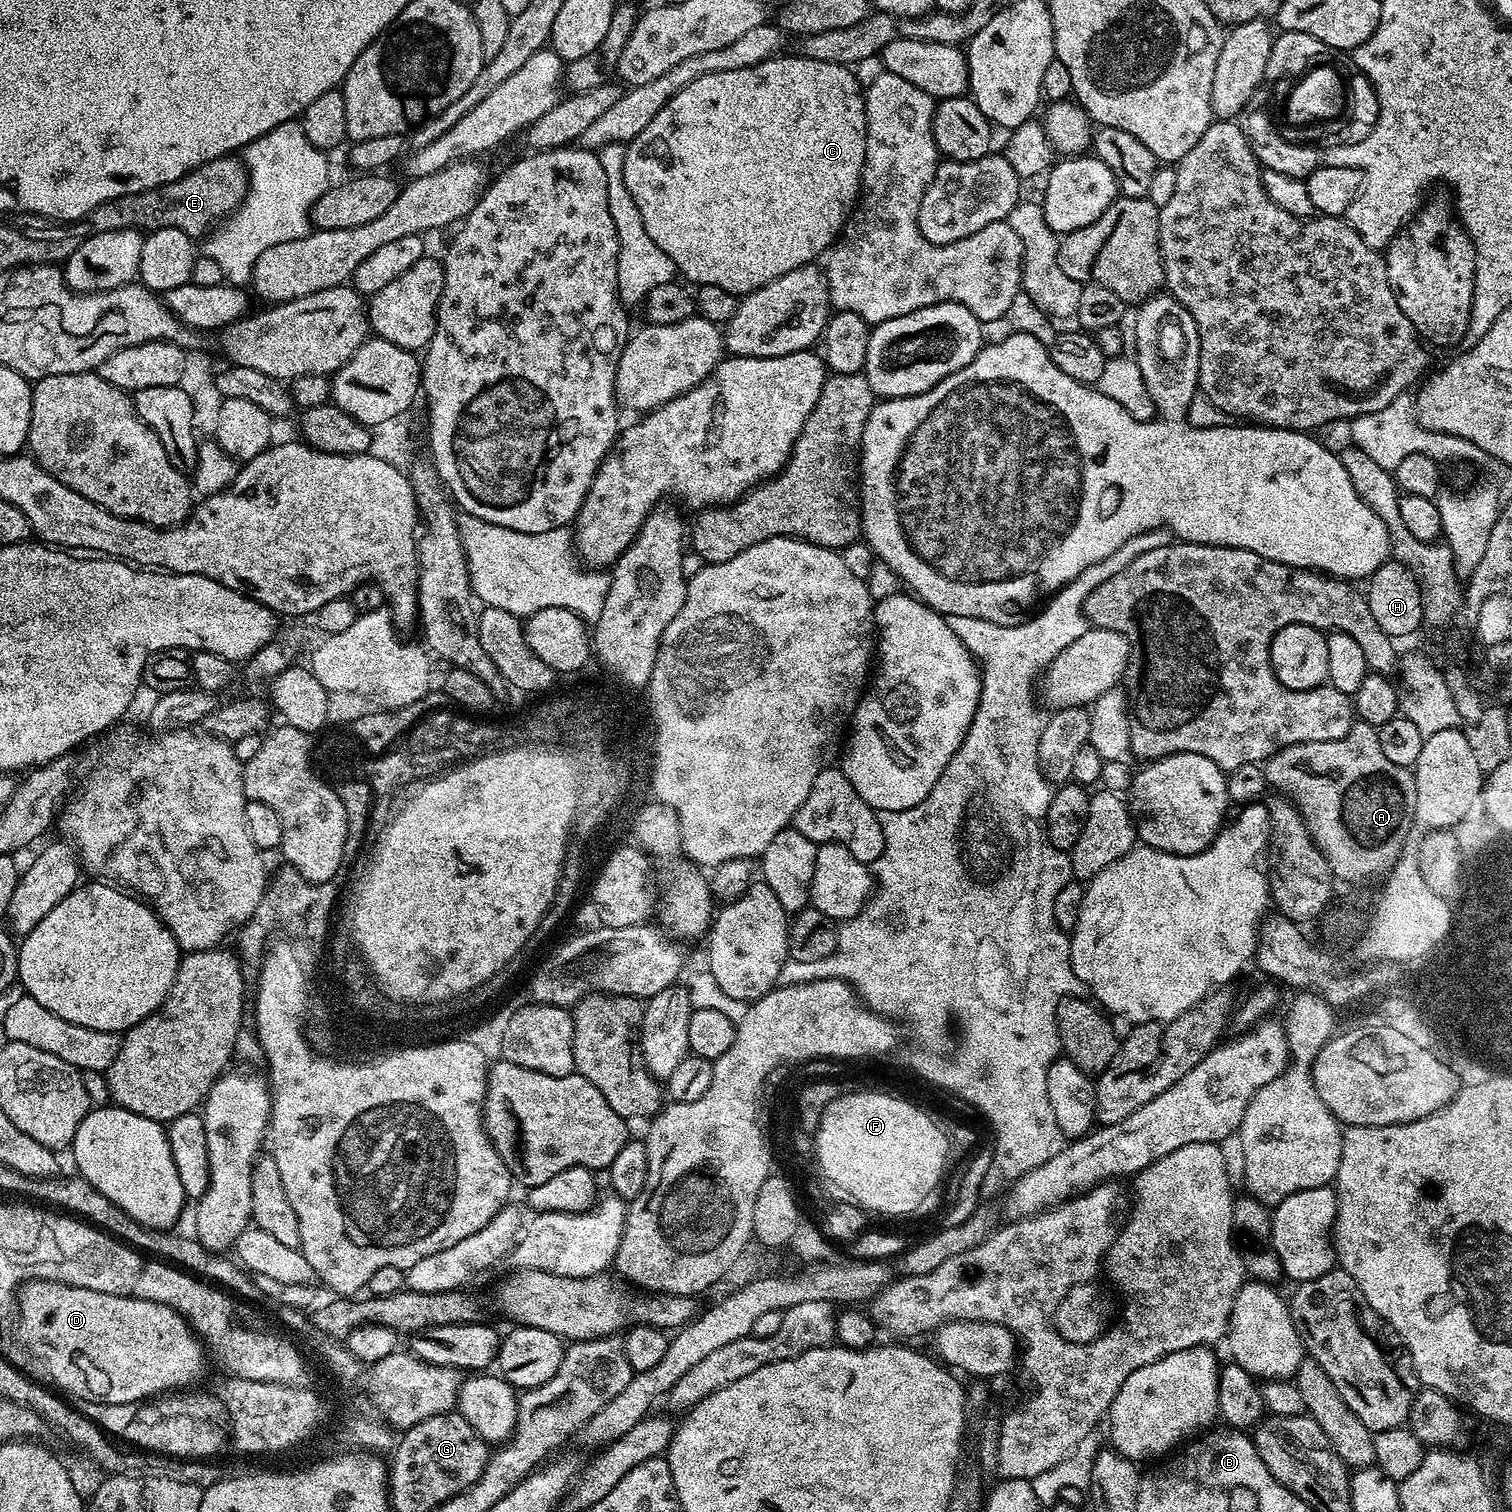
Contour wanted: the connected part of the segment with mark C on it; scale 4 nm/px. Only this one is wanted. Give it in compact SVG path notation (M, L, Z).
M799 54L788 55L774 56L746 70L726 70L722 74L694 78L694 82L690 82L686 90L674 94L674 98L670 98L670 102L666 102L666 106L654 114L654 122L650 122L650 126L628 141L625 147L624 181L626 190L630 190L630 198L634 198L634 206L638 206L642 214L642 226L646 226L646 234L654 238L658 250L670 258L677 273L693 285L722 286L722 290L743 298L749 292L766 286L774 278L790 274L790 270L798 270L804 264L819 261L819 256L821 259L836 243L844 231L844 223L856 207L860 194L860 175L866 158L866 110L862 84L860 88L852 73L855 71L849 65L818 62Z

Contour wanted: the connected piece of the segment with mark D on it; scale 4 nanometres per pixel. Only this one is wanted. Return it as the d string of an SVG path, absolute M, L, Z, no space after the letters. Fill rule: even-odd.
M28 1278L20 1285L16 1294L16 1307L18 1309L18 1336L28 1352L32 1353L43 1365L43 1371L57 1384L61 1393L74 1396L77 1401L89 1400L94 1403L124 1403L140 1404L149 1398L156 1398L161 1394L171 1393L173 1390L184 1390L204 1372L205 1347L198 1336L192 1331L192 1325L179 1316L174 1309L165 1304L139 1300L118 1294L102 1294L98 1290L86 1290L82 1286L61 1284L59 1280L51 1278Z

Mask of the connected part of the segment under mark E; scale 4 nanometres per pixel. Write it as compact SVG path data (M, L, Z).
M236 154L220 156L216 160L198 166L193 172L186 173L182 178L178 178L166 186L158 186L138 194L123 196L98 206L87 217L86 223L80 222L75 225L77 237L83 238L89 235L90 229L92 232L109 232L123 228L141 230L177 228L187 236L200 238L213 225L223 221L225 217L236 211L243 203L247 190L247 166L244 165L241 157Z

